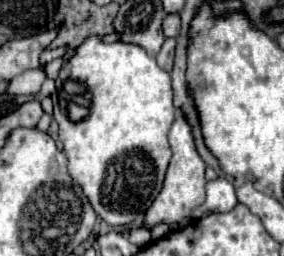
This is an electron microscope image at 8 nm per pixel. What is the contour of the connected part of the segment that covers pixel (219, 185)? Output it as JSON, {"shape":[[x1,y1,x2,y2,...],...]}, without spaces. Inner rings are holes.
{"shape":[[216,178,206,184,206,200,196,212,192,212,192,218,202,218,210,212,228,212,236,204,238,200,234,194,234,184,226,178]]}

